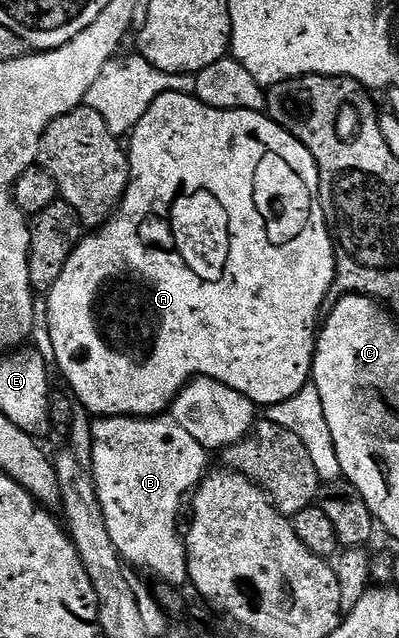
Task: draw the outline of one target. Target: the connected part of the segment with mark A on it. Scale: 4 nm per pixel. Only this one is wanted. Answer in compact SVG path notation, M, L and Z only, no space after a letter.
M159 94L158 97L146 108L142 120L132 129L133 144L130 147L128 155L128 187L124 193L123 200L116 207L115 214L89 236L81 237L70 260L66 260L66 268L62 268L62 276L58 276L58 284L49 290L46 295L48 301L48 338L50 349L57 356L55 369L60 370L62 377L68 381L68 386L72 389L72 394L77 403L83 406L88 414L99 416L101 418L155 418L163 415L171 407L176 395L179 394L183 386L188 385L194 378L213 378L227 386L242 388L244 394L255 402L257 407L267 408L274 404L282 404L282 400L290 400L301 390L303 386L309 385L312 372L312 355L316 352L316 339L318 337L318 319L321 317L320 305L325 305L328 297L328 290L332 287L332 281L336 275L336 257L330 248L330 239L328 237L328 225L324 222L320 212L320 167L317 166L314 156L298 139L269 118L264 112L250 112L249 110L219 110L210 108L202 104L195 96L190 94Z

